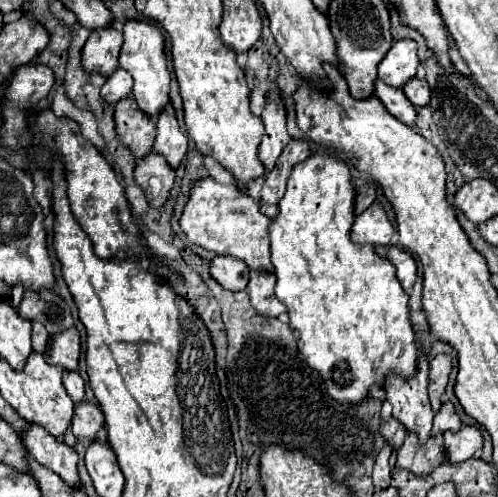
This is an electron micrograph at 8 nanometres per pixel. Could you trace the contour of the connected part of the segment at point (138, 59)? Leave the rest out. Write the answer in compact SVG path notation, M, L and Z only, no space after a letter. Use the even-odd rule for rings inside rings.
M130 20L124 24L124 44L120 50L120 66L134 78L134 100L142 112L148 116L158 116L170 104L170 72L166 66L164 54L164 36L162 32L146 22Z

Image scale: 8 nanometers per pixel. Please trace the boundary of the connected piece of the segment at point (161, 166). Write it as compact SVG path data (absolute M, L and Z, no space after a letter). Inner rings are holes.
M154 152L136 162L134 182L146 192L146 200L152 208L166 206L174 178L174 170L168 166L168 162Z

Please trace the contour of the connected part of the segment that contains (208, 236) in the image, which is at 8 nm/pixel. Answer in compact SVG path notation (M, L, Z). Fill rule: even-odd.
M212 178L200 180L190 190L190 200L180 216L180 226L192 244L212 250L222 256L244 260L252 270L274 272L270 262L268 228L272 218L262 214L260 202L238 190L234 184L220 184Z

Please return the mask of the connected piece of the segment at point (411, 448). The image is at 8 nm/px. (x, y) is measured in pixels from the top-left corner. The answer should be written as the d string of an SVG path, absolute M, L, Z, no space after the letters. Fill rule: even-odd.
M408 434L404 446L398 450L398 466L414 472L414 476L428 476L428 472L434 472L434 468L444 462L442 442L442 436L434 436L420 446L418 438Z

